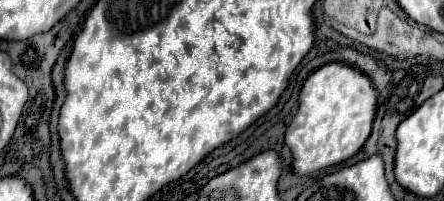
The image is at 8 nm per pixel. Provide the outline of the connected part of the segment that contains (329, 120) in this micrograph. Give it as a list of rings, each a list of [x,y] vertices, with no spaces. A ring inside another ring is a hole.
[[[343,62],[317,68],[305,80],[299,94],[299,110],[285,132],[285,144],[293,154],[293,170],[305,176],[353,158],[369,138],[375,112],[377,90],[363,72]]]

